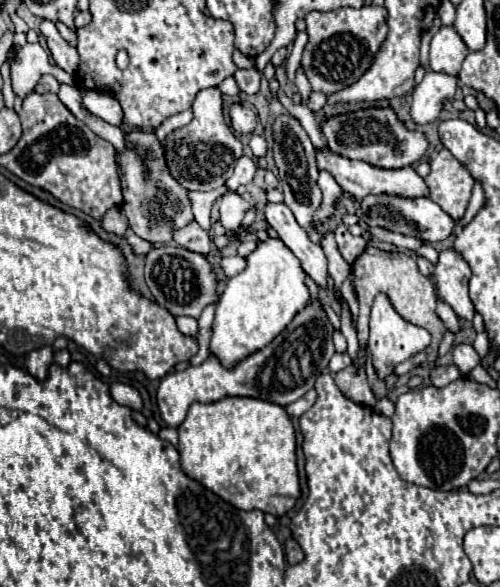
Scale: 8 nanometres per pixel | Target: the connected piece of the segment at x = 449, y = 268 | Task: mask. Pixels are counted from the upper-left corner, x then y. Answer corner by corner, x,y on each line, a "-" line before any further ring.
454,249
442,251
432,277
436,281
438,299
448,303
458,317
472,321
476,309
468,297
470,267
466,261

